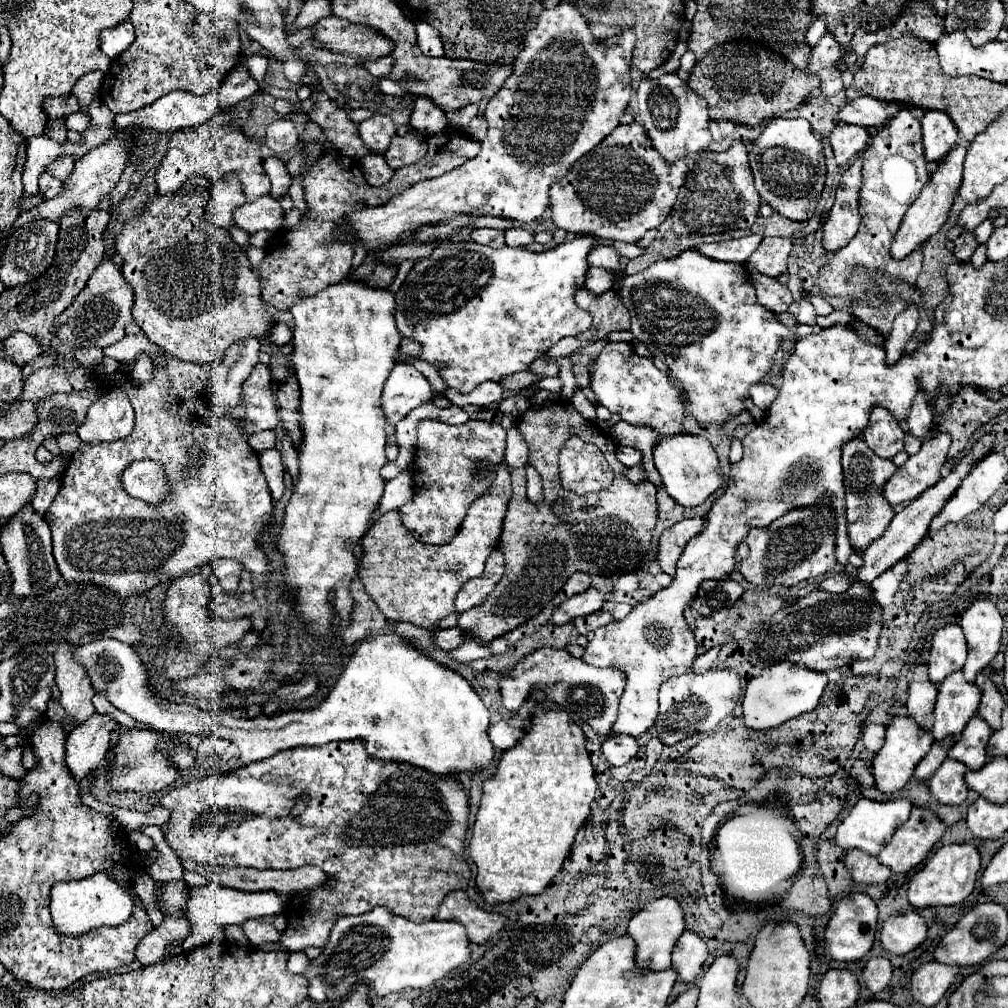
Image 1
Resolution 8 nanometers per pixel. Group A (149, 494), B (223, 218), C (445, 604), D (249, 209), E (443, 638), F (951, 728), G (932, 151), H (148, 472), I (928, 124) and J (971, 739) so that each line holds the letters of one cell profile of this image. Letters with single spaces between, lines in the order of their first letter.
A H
B
C
D
E
F
G I
J

